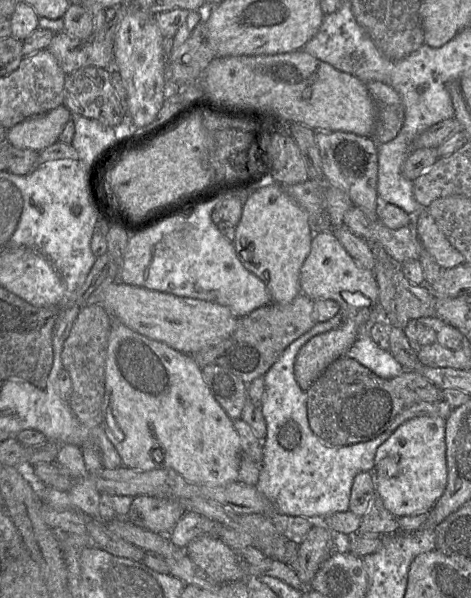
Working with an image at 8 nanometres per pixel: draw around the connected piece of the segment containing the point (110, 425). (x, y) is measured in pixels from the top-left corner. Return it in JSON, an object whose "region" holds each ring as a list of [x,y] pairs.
{"region":[[[111,319],[111,330],[105,366],[105,394],[103,400],[102,426],[122,459],[122,465],[134,470],[150,471],[161,468],[172,469],[186,481],[207,486],[221,486],[236,482],[241,459],[241,441],[232,420],[215,399],[202,373],[202,368],[196,363],[192,355],[182,353],[165,343],[150,339],[124,324]]]}

